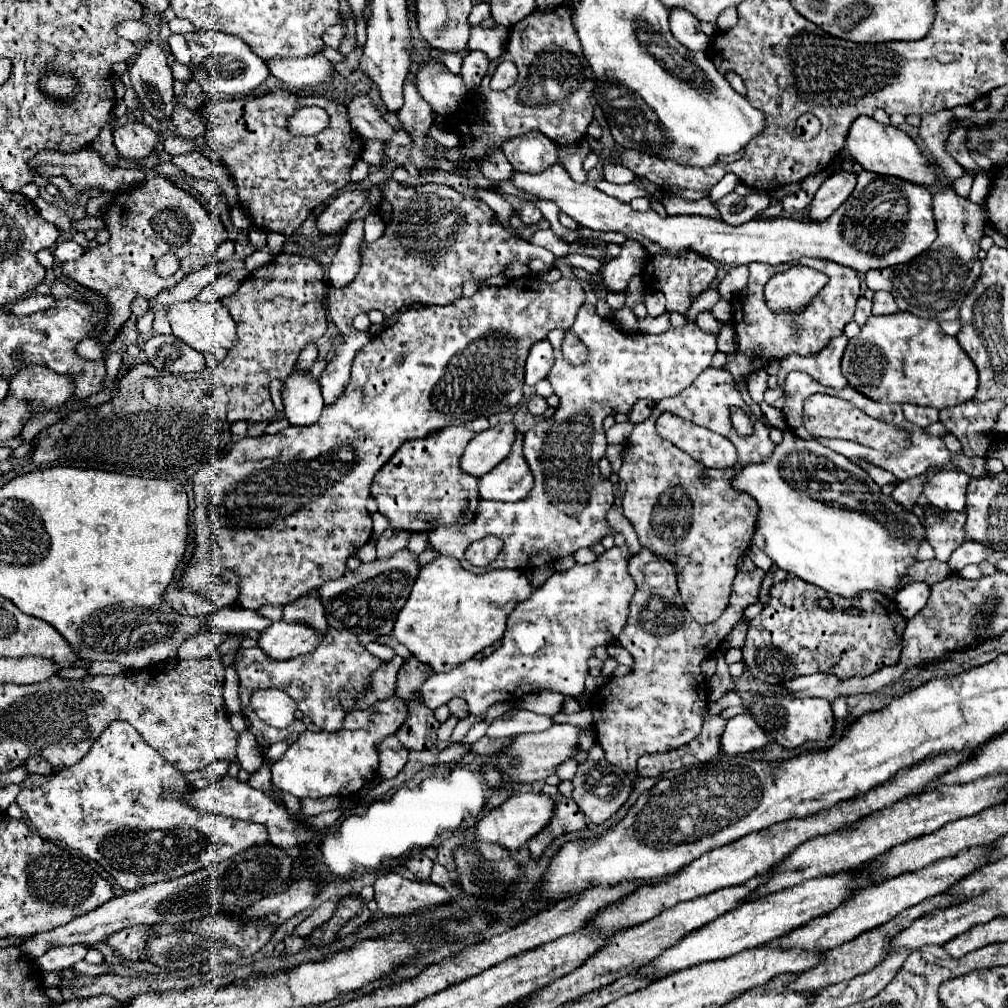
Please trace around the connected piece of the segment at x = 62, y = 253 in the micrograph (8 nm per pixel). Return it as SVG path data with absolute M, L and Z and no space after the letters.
M61 241L57 247L55 247L55 257L59 259L59 261L75 261L75 259L79 259L83 253L85 253L85 249L79 245L79 243L75 243L75 241Z

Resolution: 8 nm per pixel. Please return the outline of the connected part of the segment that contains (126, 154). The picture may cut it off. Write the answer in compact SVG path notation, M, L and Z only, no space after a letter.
M125 123L113 131L115 149L123 159L143 161L157 147L157 133L145 123Z

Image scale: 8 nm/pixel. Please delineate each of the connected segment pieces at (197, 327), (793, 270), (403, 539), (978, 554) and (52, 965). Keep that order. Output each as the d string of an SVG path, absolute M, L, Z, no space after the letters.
M179 301L167 307L167 319L171 323L173 335L185 341L189 347L205 353L205 351L215 351L217 347L231 349L235 341L235 321L231 319L231 313L225 309L225 305L215 303L205 303L205 301Z
M793 265L767 281L765 299L773 311L799 311L823 289L825 283L825 273L805 265Z
M389 527L389 529L377 539L377 557L379 557L379 559L385 559L385 557L391 557L393 553L405 549L407 543L409 543L409 537L411 537L411 533L397 531L397 529L391 529L391 527Z
M965 539L951 555L949 559L949 567L953 571L959 571L963 569L965 565L969 563L981 563L989 557L989 547L987 545L981 545L981 543L975 543L975 541L969 541Z
M73 945L73 947L53 947L49 949L45 955L35 959L35 965L43 971L61 971L61 969L69 969L73 967L77 961L85 959L87 955L87 947L83 945Z

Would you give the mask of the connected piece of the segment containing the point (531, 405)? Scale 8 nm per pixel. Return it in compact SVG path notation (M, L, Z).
M533 395L533 397L527 401L527 409L529 409L533 415L541 415L547 407L549 407L547 401L545 401L543 397L539 397L539 395Z

